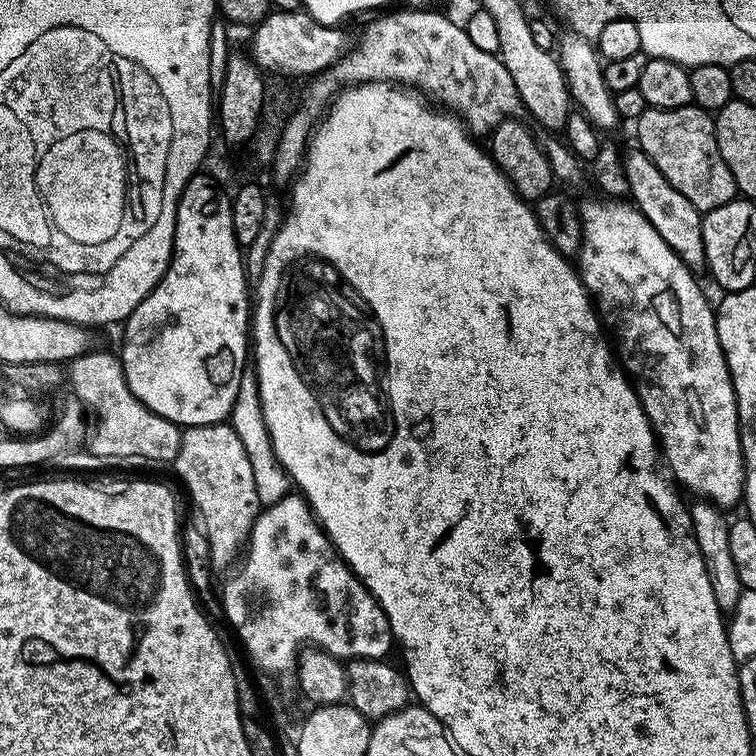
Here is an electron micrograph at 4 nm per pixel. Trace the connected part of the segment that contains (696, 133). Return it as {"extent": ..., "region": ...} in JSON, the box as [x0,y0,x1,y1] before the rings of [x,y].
{"extent":[634,108,738,214],"region":[[[648,108],[634,121],[639,151],[645,152],[662,170],[666,182],[678,190],[701,214],[737,199],[738,189],[730,166],[722,158],[716,141],[716,122],[703,108]]]}

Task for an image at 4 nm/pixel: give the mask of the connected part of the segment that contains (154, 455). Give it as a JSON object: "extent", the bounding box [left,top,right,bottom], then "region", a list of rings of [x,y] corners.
{"extent":[66,350,182,462],"region":[[[89,350],[84,356],[71,361],[66,368],[66,380],[76,391],[75,399],[89,413],[96,412],[94,435],[90,440],[90,451],[95,456],[141,456],[144,460],[166,460],[172,462],[179,452],[182,428],[170,422],[154,410],[150,410],[130,390],[124,377],[121,357],[112,352]]]}

